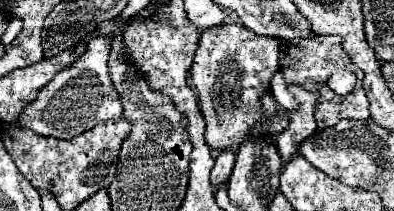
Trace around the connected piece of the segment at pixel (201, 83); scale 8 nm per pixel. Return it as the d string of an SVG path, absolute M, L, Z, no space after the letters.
M220 24L202 30L190 76L198 90L200 110L206 120L206 142L212 152L236 152L250 138L254 126L260 126L264 142L274 142L274 136L288 128L288 114L282 106L278 106L274 116L260 112L260 94L270 90L270 80L278 72L278 54L280 44L276 38L252 34L240 24Z

